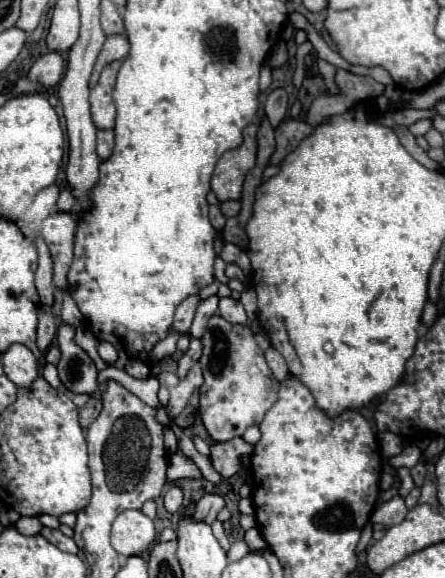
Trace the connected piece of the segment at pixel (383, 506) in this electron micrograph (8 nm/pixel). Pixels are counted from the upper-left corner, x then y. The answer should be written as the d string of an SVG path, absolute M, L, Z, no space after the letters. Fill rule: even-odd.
M396 495L396 497L392 497L390 501L380 503L380 505L374 509L370 521L373 524L376 523L382 524L384 527L392 527L392 525L396 525L396 523L402 523L406 513L408 513L408 509L406 509L406 505L404 505L404 497Z

